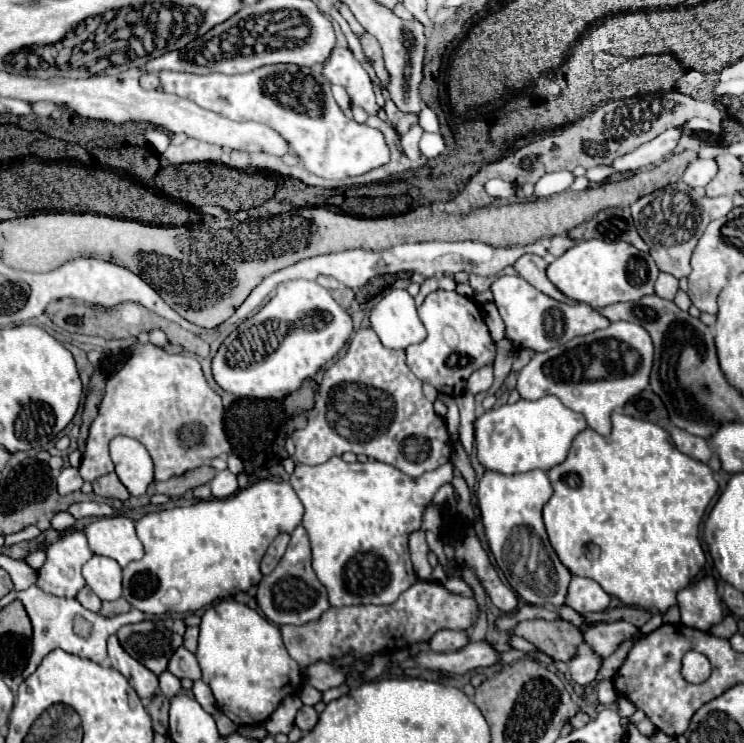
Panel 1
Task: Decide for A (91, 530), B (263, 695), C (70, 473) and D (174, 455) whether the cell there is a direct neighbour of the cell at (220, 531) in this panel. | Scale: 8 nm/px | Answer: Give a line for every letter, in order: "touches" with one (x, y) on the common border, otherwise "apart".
A: touches (140, 543)
B: touches (215, 603)
C: apart
D: apart

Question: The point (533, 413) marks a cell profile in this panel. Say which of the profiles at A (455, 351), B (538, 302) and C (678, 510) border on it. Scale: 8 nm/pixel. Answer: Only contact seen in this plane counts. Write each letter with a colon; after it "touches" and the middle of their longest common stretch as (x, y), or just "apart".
A: apart
B: apart
C: touches (568, 450)

